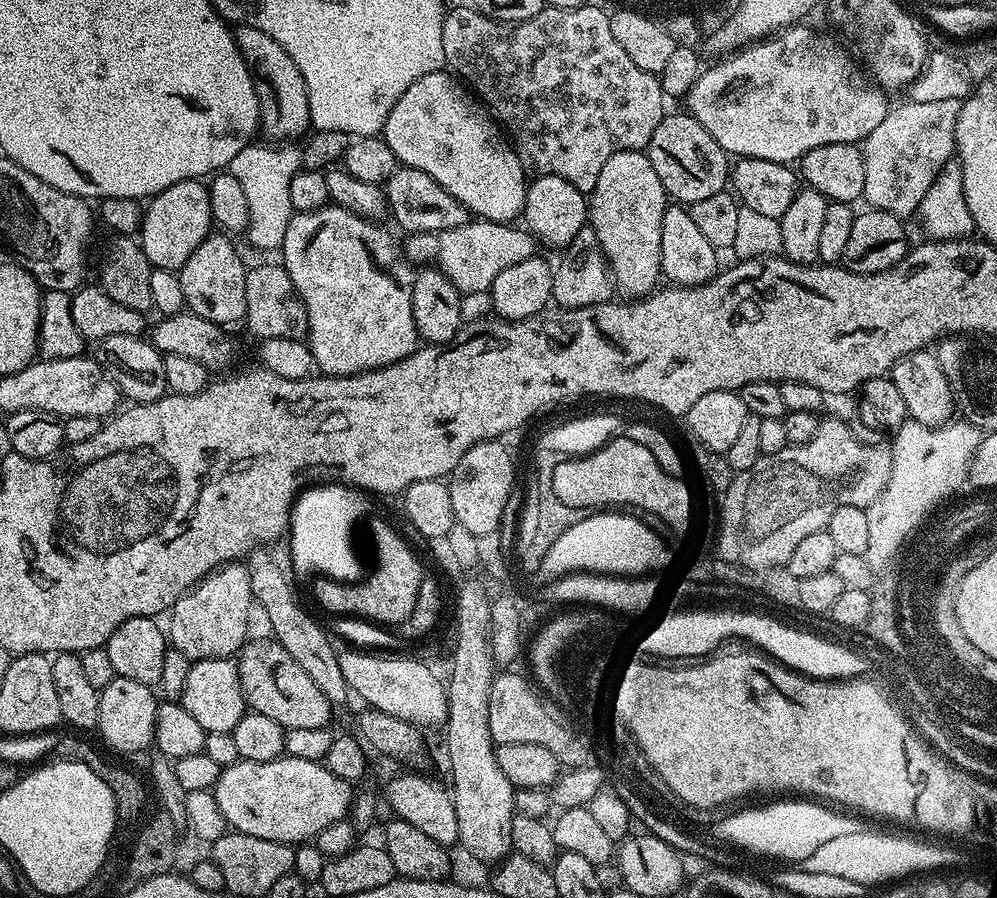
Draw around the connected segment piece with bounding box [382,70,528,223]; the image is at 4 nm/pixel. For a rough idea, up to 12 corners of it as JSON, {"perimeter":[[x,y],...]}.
{"perimeter":[[451,73],[412,83],[382,135],[469,213],[509,223],[528,176]]}

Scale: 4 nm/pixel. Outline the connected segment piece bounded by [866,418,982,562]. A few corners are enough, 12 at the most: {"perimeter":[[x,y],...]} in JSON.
{"perimeter":[[911,418],[890,482],[866,508],[870,552],[891,561],[966,484],[981,429]]}

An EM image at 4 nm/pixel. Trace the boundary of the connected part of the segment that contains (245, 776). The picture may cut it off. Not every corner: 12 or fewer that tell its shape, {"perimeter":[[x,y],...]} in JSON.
{"perimeter":[[237,760],[214,795],[229,829],[299,846],[349,815],[321,761]]}

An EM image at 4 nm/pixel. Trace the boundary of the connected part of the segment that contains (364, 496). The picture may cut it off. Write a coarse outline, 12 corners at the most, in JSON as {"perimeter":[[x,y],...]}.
{"perimeter":[[335,482],[297,495],[293,573],[348,583],[369,495]]}

